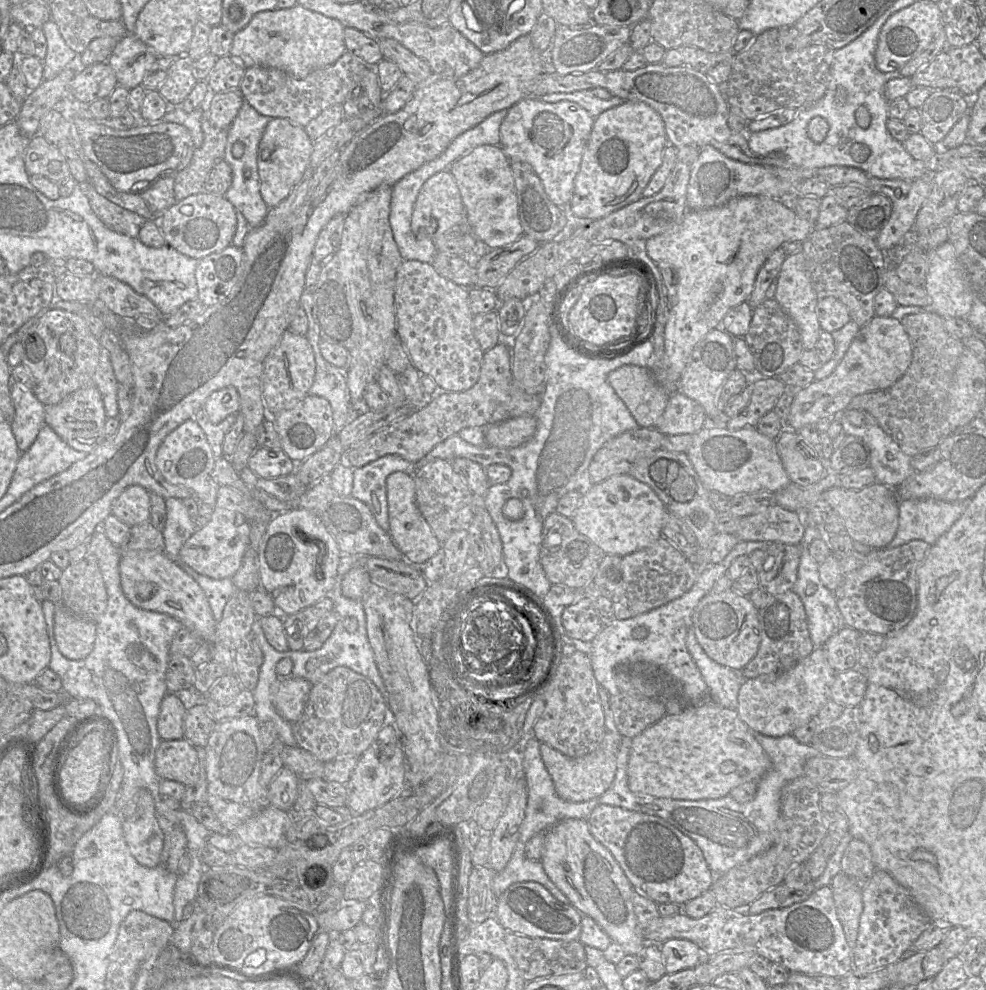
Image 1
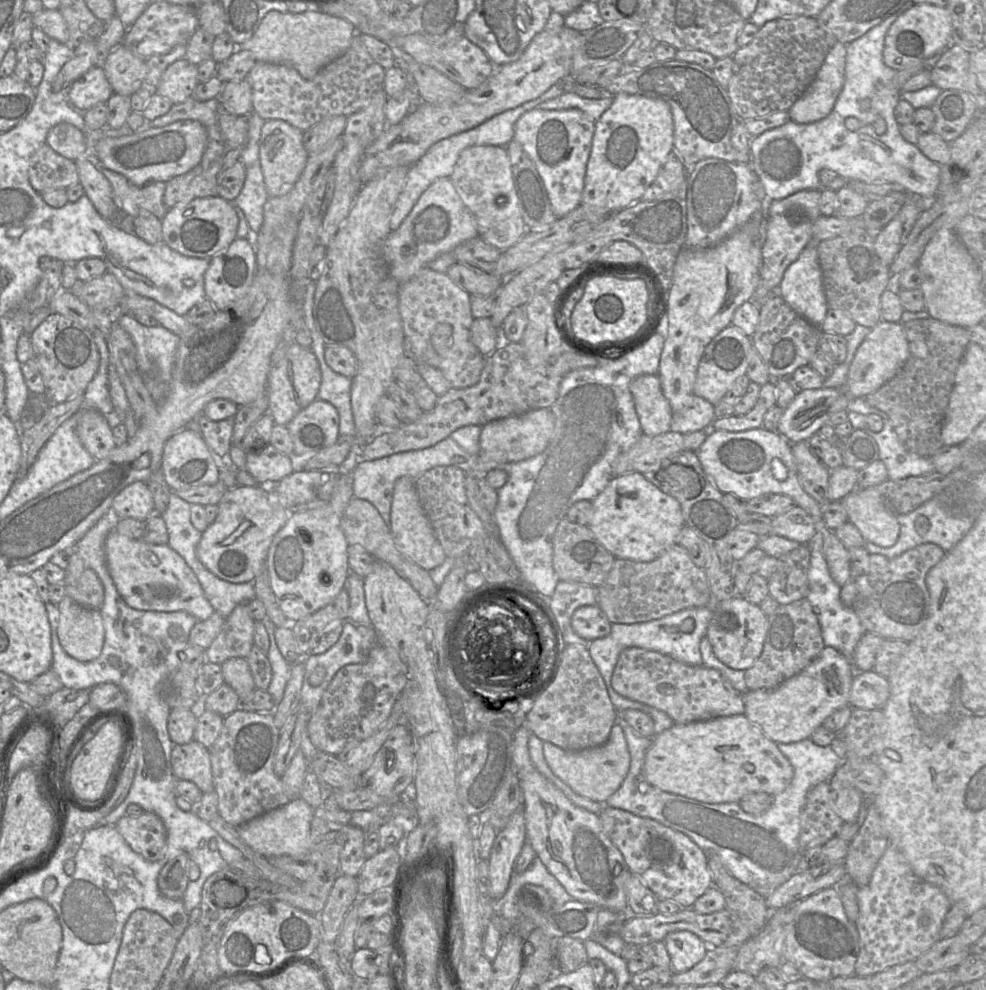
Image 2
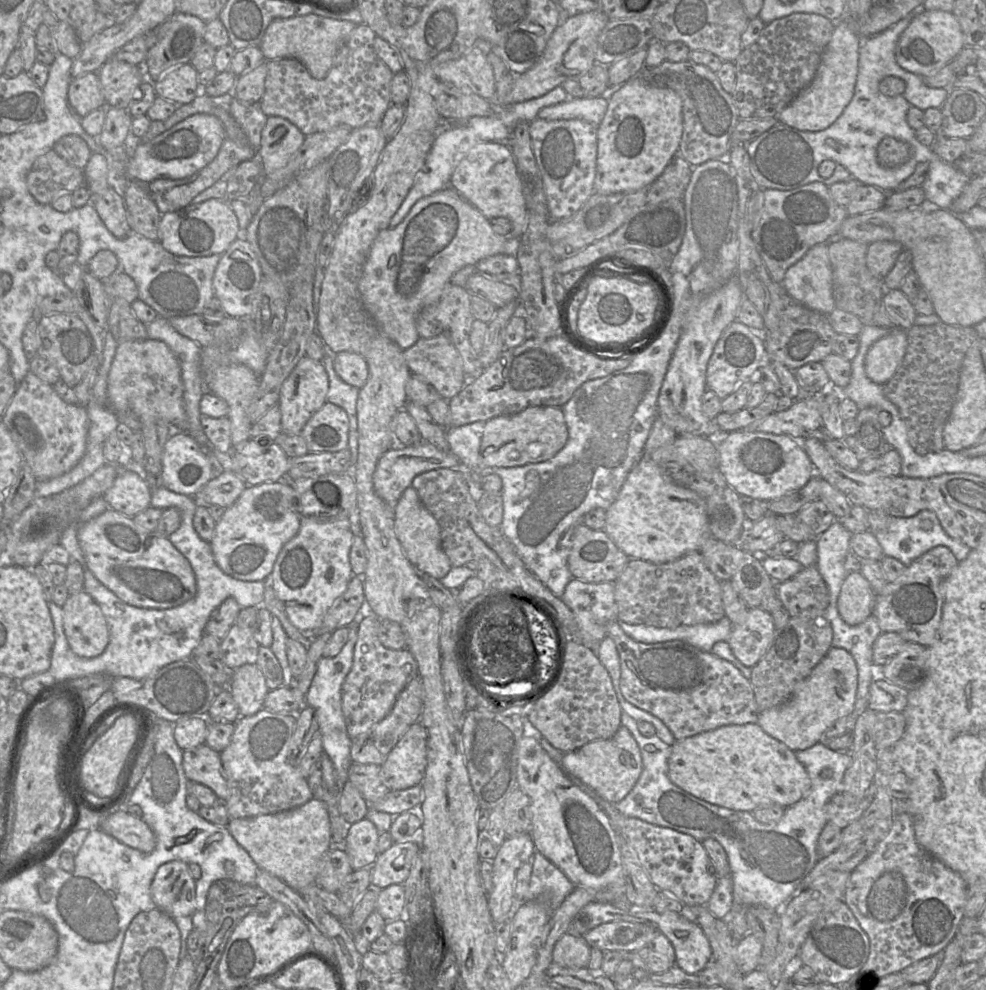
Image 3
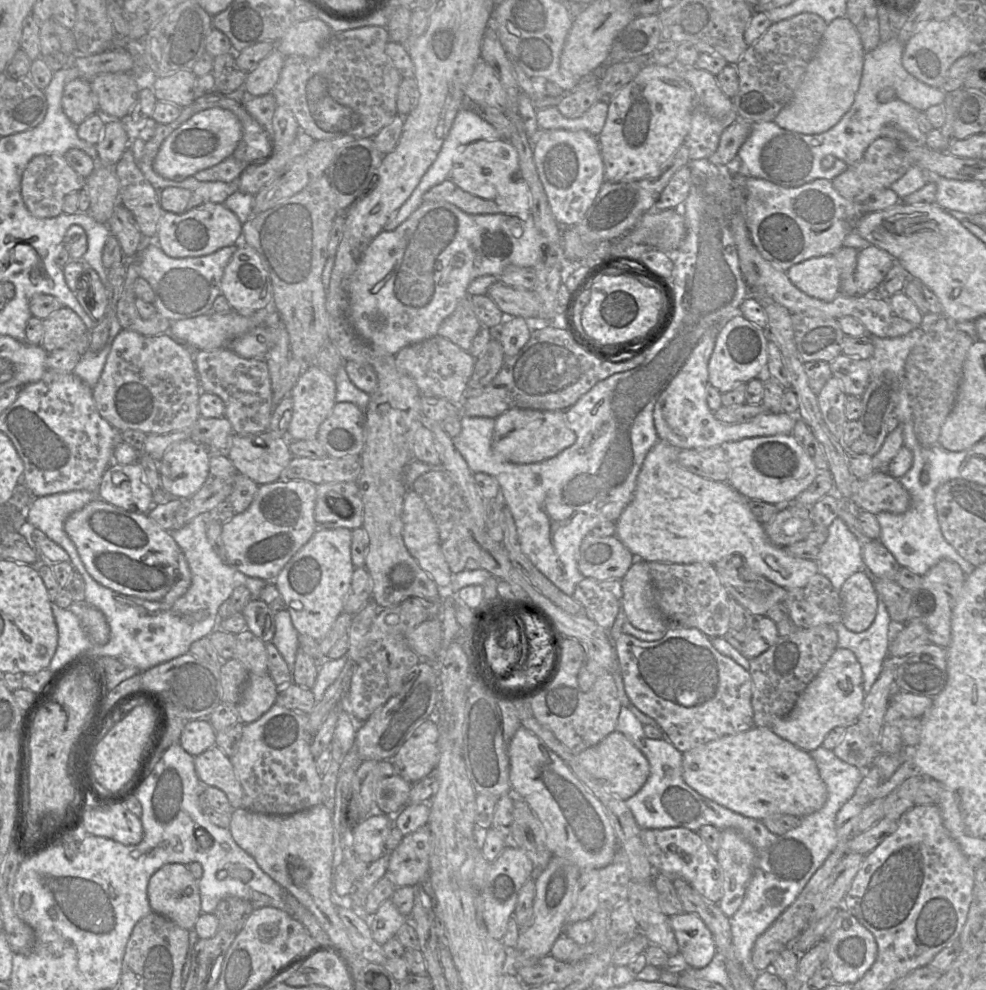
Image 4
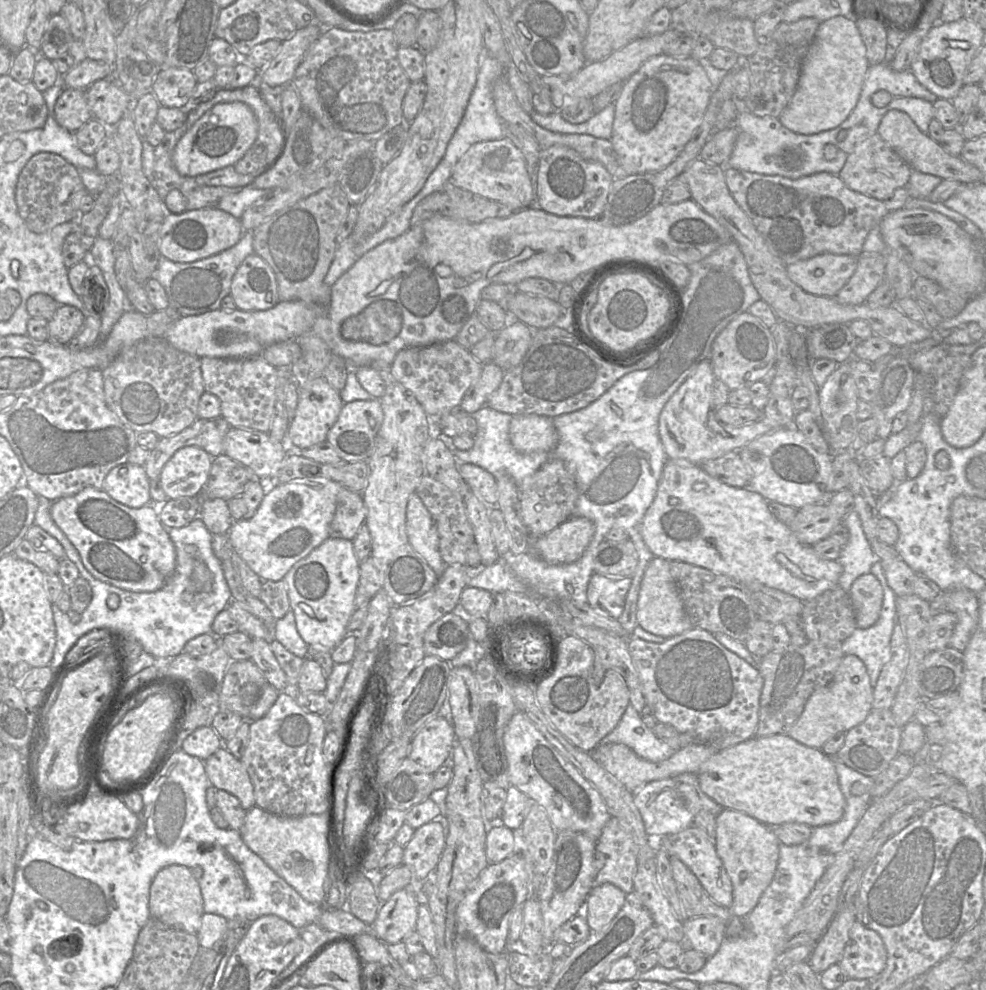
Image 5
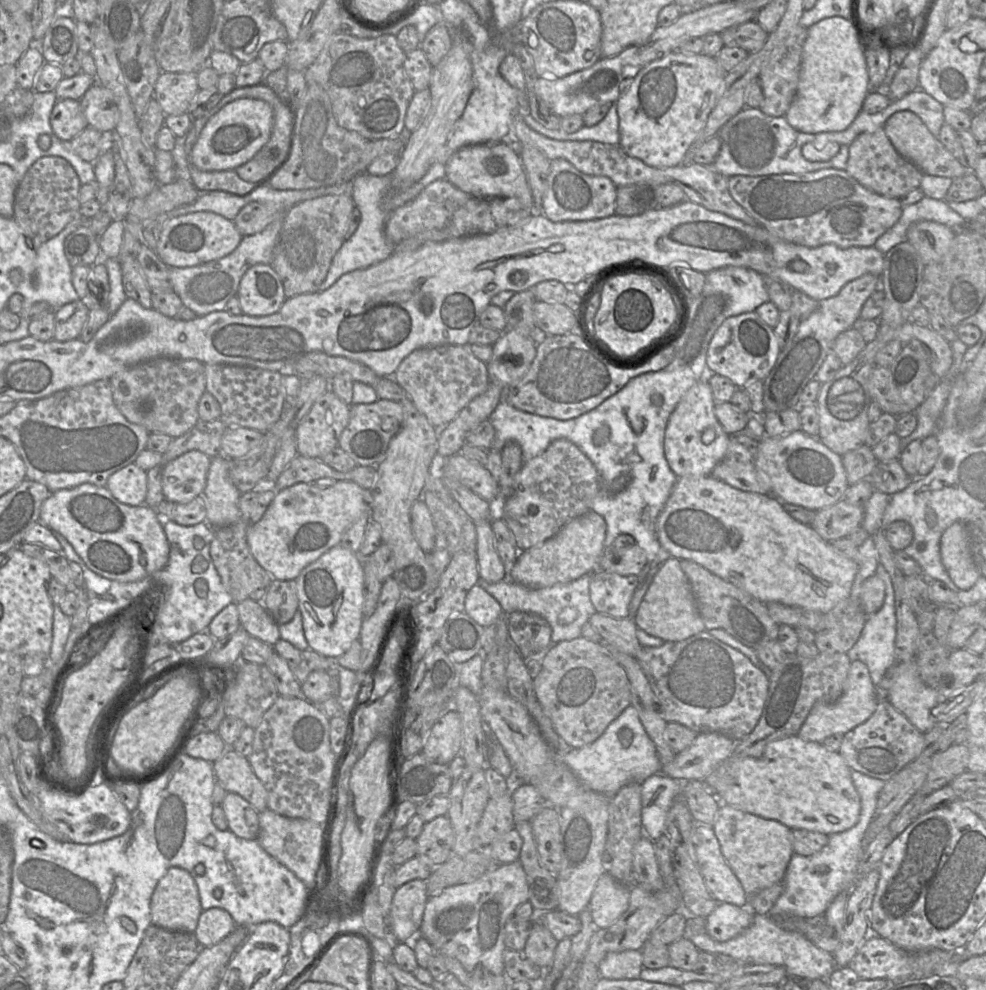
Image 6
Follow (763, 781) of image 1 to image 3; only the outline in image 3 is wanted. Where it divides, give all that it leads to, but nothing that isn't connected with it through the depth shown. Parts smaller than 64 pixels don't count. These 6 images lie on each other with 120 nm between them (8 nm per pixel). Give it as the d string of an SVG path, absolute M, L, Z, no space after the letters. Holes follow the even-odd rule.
M624 711L620 721L640 748L643 768L632 790L615 804L616 809L626 817L689 834L701 843L707 838L714 838L723 846L733 882L733 906L728 922L735 941L742 939L749 933L745 917L747 908L762 905L779 911L818 862L817 842L827 823L826 804L833 795L842 792L844 773L851 764L850 754L834 751L822 742L795 751L796 758L809 775L810 789L798 802L785 807L786 811L778 822L765 824L757 821L751 812L709 803L675 785L668 776L672 746L656 735L643 736L638 730L638 721ZM824 768L833 770L832 778L821 777Z

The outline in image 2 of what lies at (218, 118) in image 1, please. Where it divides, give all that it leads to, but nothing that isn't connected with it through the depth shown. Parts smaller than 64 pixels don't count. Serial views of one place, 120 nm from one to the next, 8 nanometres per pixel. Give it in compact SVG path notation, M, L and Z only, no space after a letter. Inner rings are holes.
M247 78L224 83L217 99L230 114L242 116L253 111L252 88Z

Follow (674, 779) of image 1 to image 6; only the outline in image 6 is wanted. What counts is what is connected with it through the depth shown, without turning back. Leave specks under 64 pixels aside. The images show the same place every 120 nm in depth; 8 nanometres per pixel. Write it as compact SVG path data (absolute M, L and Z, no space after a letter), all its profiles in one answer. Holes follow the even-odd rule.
M798 735L769 742L760 757L744 757L732 764L734 784L719 793L722 804L777 820L790 829L807 829L826 835L852 828L861 810L851 768L839 752Z

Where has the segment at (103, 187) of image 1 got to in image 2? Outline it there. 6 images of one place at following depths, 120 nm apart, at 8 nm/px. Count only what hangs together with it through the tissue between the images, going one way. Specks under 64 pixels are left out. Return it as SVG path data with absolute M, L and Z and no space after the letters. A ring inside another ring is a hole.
M103 166L99 167L112 187L114 203L123 214L134 218L145 210L159 219L165 216L169 209L163 203L166 182L158 181L146 186L136 186L122 174Z

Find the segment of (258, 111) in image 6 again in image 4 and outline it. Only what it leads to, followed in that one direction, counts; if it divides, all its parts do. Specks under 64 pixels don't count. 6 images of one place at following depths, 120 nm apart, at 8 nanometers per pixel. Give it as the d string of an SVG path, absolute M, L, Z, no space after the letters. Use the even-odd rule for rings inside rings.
M209 108L194 114L174 130L162 143L153 161L153 169L160 176L181 181L210 168L231 156L242 137L237 116L223 108Z

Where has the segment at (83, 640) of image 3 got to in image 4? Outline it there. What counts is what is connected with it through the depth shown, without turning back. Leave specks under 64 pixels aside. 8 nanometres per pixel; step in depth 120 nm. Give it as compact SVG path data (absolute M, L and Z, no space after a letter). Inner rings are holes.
M73 602L69 608L80 620L88 638L98 645L105 645L110 638L110 627L102 611L86 602Z

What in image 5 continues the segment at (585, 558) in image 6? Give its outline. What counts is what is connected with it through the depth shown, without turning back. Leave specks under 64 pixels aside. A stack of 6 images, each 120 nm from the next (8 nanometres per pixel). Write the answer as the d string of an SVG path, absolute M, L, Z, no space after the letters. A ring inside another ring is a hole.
M571 517L546 535L532 538L531 550L549 564L570 564L583 555L594 533L591 520Z

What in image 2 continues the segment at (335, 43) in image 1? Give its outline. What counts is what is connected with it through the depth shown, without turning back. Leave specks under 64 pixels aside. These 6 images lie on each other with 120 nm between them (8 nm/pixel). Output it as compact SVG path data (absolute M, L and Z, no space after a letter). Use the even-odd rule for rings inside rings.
M269 11L253 36L237 46L250 51L257 62L283 64L298 71L306 80L313 79L327 64L341 57L349 48L356 28L349 21L318 11L290 13Z

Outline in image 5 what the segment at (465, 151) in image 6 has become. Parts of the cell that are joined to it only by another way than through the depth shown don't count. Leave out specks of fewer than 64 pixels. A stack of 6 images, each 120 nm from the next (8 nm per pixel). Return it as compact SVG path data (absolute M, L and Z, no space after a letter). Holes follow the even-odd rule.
M506 137L473 144L454 166L451 181L459 188L500 202L514 212L537 205L525 158Z

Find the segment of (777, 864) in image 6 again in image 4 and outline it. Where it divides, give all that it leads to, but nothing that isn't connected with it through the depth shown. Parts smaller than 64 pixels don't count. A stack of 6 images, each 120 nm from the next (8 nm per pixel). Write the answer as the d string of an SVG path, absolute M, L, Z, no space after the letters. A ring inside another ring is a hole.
M721 830L716 857L723 876L723 895L718 902L722 912L733 916L741 906L751 880L755 848L737 830Z

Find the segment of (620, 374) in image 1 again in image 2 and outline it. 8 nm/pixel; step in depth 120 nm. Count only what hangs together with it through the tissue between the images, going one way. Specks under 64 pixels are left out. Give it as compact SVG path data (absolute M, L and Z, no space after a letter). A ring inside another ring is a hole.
M658 374L637 376L629 388L642 433L656 436L670 431L673 411L663 395Z

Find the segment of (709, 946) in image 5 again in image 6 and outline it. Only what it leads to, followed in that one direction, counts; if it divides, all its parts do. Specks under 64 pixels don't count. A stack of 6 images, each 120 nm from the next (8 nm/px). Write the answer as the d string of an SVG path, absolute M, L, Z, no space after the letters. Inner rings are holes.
M718 903L706 917L706 931L715 941L725 942L746 930L753 919L754 912L748 906Z

